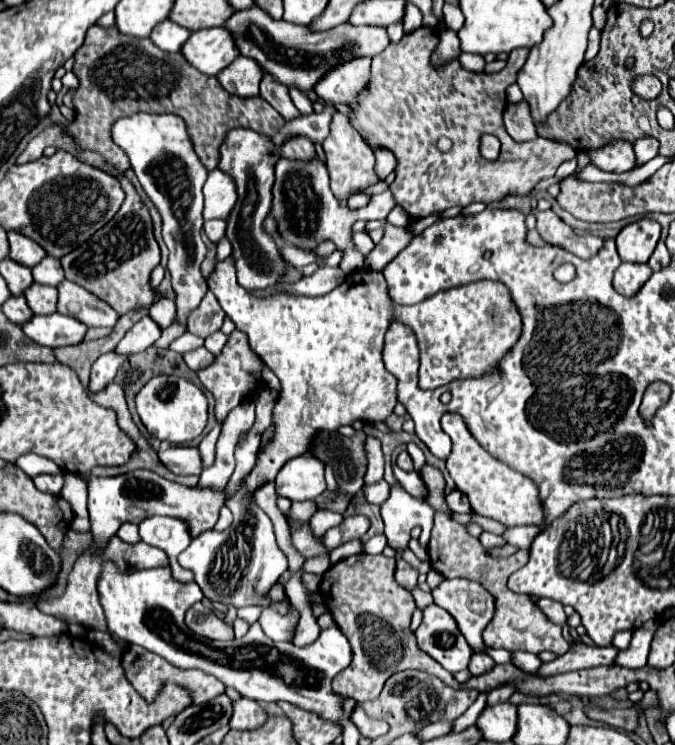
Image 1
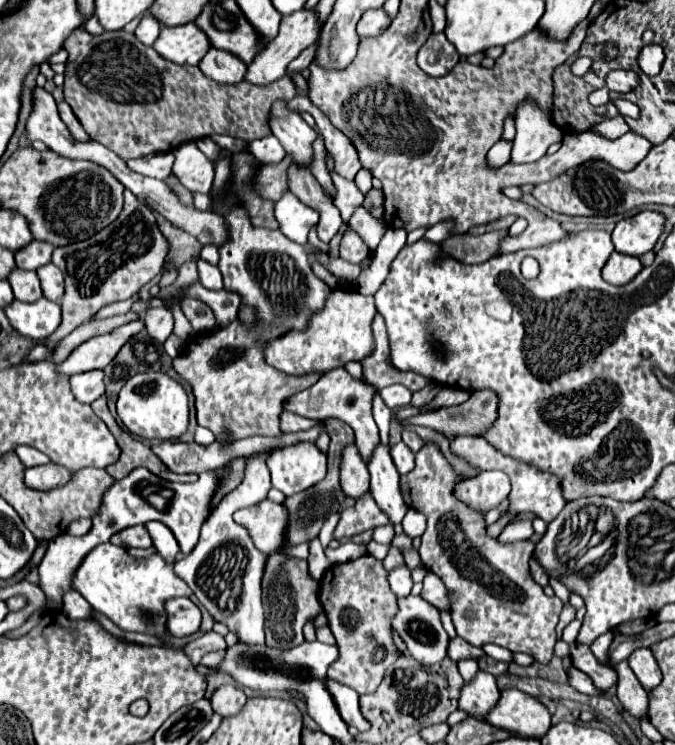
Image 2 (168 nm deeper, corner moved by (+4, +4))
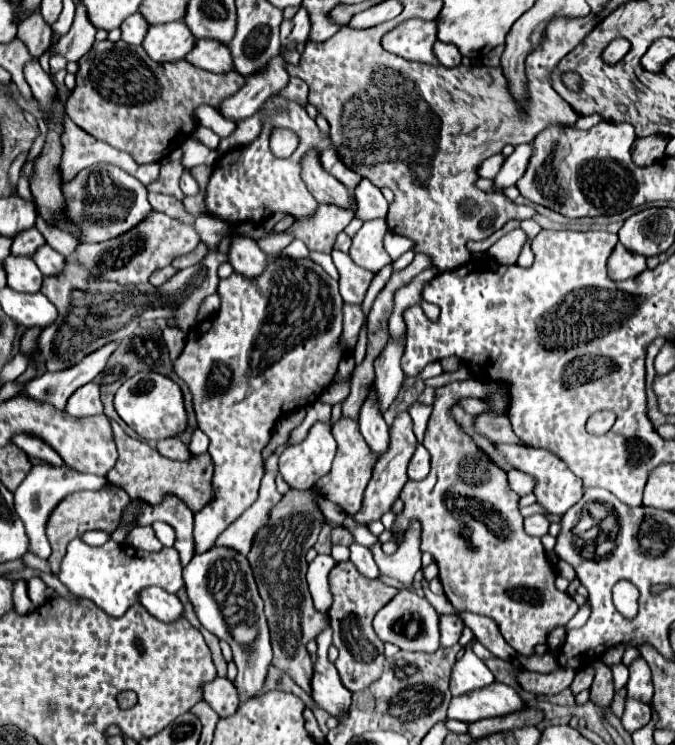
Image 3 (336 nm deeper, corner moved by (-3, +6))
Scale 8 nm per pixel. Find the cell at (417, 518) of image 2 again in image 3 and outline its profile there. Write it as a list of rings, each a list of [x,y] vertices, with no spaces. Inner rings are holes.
[[[411,522],[411,528],[407,530],[407,536],[403,540],[403,544],[399,544],[397,552],[393,556],[385,556],[377,544],[369,546],[381,574],[385,576],[391,576],[391,578],[397,578],[401,580],[407,588],[411,588],[413,584],[413,576],[417,570],[421,570],[421,552],[419,552],[419,530],[421,526]]]

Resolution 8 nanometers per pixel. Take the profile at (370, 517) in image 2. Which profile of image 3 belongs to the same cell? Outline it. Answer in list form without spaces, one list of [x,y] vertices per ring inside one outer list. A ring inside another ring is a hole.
[[[399,412],[395,416],[393,426],[389,428],[389,432],[391,432],[391,448],[387,450],[387,456],[383,456],[383,460],[377,460],[377,464],[373,468],[373,478],[367,484],[367,490],[365,490],[363,508],[353,516],[357,522],[363,522],[363,524],[379,520],[385,512],[389,512],[391,504],[399,498],[399,492],[407,482],[407,464],[409,464],[409,460],[411,460],[411,456],[415,452],[415,446],[417,446],[411,416],[407,412]]]

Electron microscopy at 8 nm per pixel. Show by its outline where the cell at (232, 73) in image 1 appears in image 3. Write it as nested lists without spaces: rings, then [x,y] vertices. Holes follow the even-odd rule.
[[[197,38],[195,48],[191,48],[191,52],[187,52],[185,60],[191,62],[193,66],[199,66],[213,74],[223,74],[223,72],[233,70],[229,48],[225,44],[219,44],[219,40]]]

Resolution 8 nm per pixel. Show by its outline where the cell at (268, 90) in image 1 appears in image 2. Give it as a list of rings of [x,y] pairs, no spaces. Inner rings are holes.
[[[276,102],[270,110],[270,130],[280,140],[284,150],[300,166],[310,166],[312,162],[312,140],[316,138],[314,128],[310,128],[302,116],[294,110],[288,110],[288,102]]]

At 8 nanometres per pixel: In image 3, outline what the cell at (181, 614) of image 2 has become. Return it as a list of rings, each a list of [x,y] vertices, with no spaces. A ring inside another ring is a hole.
[[[143,588],[143,592],[139,592],[139,604],[163,622],[173,622],[183,616],[183,604],[179,598],[163,588]]]

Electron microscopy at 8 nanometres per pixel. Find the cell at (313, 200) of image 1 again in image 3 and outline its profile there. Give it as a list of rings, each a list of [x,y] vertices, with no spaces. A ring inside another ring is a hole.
[[[385,218],[371,220],[362,225],[361,230],[355,234],[349,256],[351,260],[367,270],[379,272],[383,266],[391,262],[389,254],[383,248],[383,236],[388,231]]]

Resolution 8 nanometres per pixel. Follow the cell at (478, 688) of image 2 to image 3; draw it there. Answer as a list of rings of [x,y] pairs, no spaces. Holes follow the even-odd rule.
[[[465,648],[463,658],[459,658],[451,668],[451,680],[449,680],[451,694],[459,696],[489,684],[493,684],[493,674],[489,672],[489,668],[469,648]]]

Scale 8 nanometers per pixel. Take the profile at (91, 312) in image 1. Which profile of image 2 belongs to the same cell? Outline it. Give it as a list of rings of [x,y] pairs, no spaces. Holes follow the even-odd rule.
[[[50,262],[48,266],[42,266],[38,270],[38,278],[42,282],[44,296],[52,302],[60,302],[64,296],[64,278],[62,278],[60,270]]]

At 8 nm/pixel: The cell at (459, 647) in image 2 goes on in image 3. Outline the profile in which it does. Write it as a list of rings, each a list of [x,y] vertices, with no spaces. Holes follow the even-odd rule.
[[[441,616],[439,618],[441,646],[455,646],[459,642],[461,630],[463,630],[463,622],[457,616]]]

